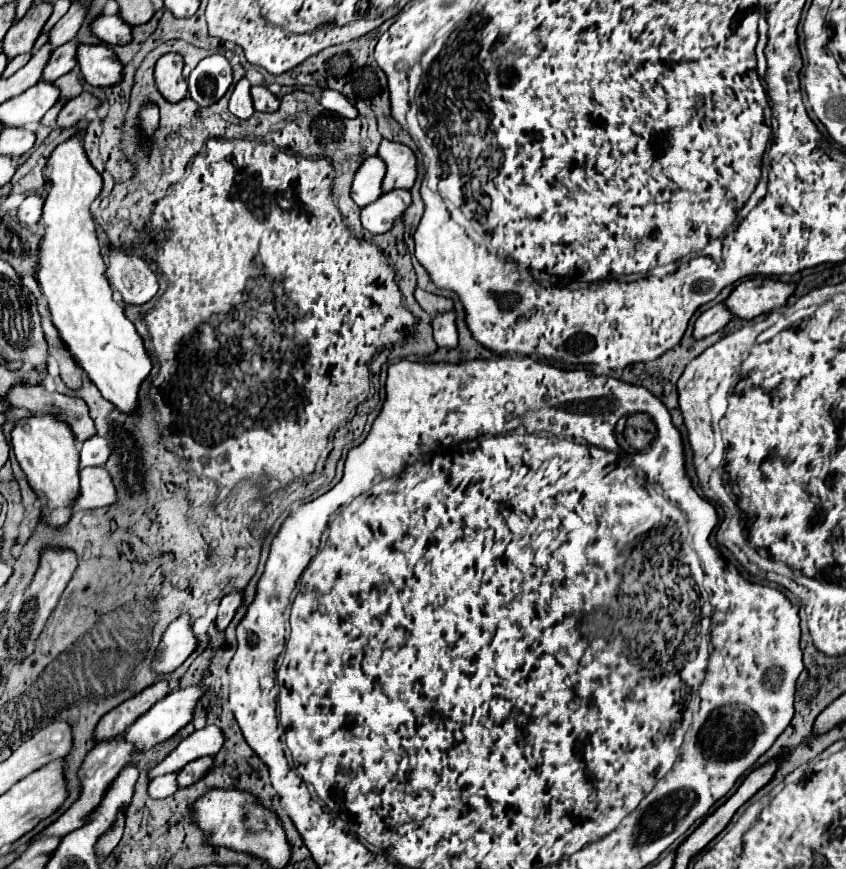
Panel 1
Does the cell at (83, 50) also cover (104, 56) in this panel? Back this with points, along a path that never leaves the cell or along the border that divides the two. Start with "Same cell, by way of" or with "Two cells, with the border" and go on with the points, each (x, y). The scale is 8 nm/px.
Same cell, by way of (93, 54)

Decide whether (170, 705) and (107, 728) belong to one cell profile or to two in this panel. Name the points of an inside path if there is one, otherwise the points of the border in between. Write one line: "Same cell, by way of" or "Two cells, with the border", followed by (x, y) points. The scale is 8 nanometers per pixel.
Two cells, with the border (124, 733), (140, 715), (144, 715), (146, 711), (149, 711), (156, 703), (159, 703), (166, 695), (171, 693)

